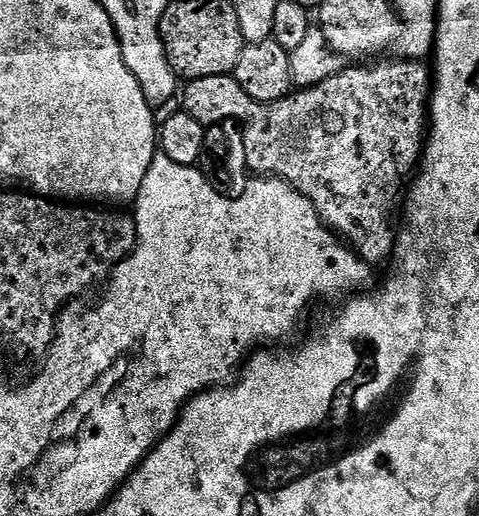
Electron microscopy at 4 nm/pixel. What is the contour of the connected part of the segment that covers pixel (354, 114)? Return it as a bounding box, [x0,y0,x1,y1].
[181,58,432,262]

